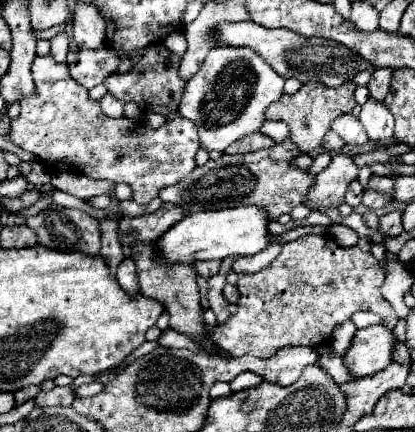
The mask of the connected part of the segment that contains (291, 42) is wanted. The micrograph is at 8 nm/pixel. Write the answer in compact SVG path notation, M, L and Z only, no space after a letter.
M241 21L241 23L223 23L219 25L219 39L217 43L225 45L247 45L253 47L261 57L285 79L295 77L301 83L317 81L327 87L339 87L345 81L351 81L361 71L373 71L369 61L363 57L357 57L353 49L331 41L323 37L303 37L299 33L293 33L291 29L265 29L253 21Z

